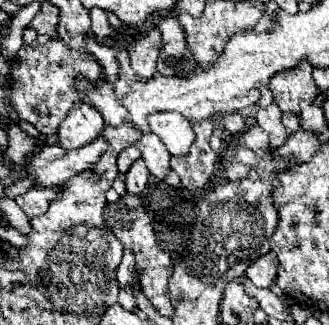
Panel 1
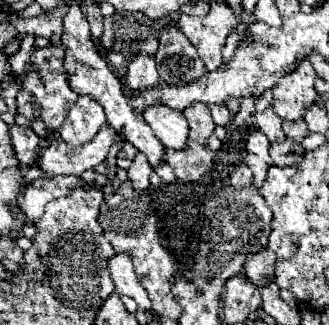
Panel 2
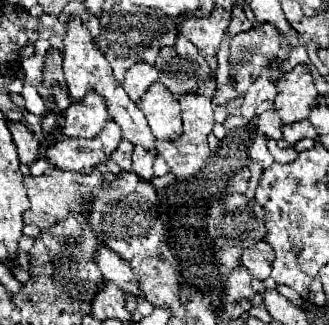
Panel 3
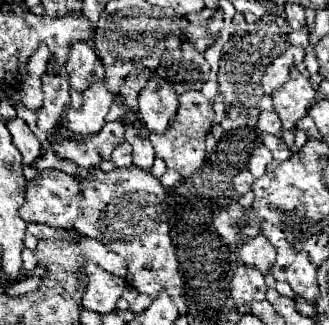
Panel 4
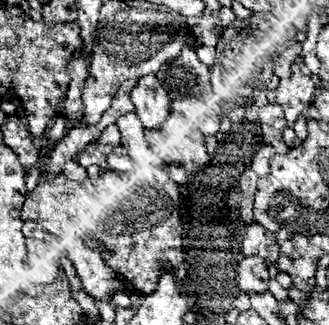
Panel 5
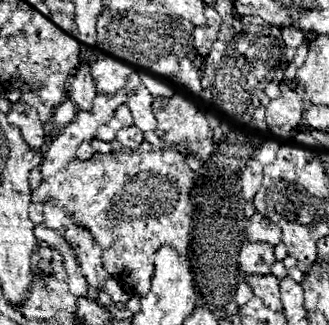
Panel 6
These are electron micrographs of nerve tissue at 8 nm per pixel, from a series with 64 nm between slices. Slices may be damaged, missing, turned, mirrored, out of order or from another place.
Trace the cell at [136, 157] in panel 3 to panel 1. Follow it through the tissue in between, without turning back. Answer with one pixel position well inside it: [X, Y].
[137, 180]

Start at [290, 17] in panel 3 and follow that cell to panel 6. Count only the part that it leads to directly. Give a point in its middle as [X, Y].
[293, 37]

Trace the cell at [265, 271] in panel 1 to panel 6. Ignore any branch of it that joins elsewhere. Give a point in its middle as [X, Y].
[259, 229]

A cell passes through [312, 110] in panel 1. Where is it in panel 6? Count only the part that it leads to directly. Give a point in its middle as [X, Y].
[318, 118]

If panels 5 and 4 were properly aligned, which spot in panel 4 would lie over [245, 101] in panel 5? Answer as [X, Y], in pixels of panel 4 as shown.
[242, 105]

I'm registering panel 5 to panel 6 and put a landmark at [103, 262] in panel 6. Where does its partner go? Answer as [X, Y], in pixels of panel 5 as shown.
[102, 267]

